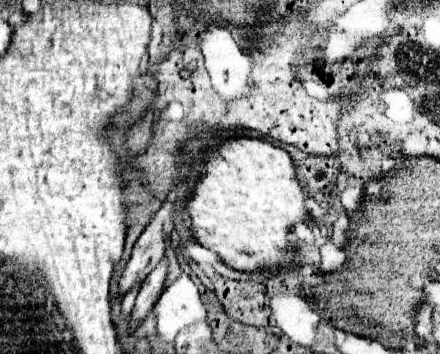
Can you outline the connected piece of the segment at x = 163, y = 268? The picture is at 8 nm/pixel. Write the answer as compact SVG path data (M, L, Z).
M163 257L159 261L159 265L155 267L155 271L151 271L149 277L143 281L137 301L135 301L135 307L133 307L133 313L131 313L131 327L135 327L141 319L145 319L147 311L157 303L157 299L163 291L163 285L165 285L167 269L169 269L169 261L167 261L167 257Z

